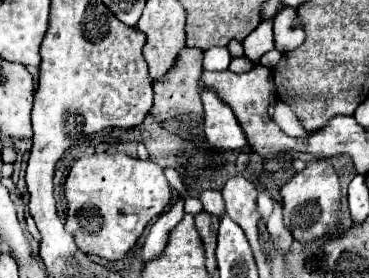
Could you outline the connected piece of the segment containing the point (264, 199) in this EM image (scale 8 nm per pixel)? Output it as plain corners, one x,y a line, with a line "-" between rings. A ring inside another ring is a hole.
259,192
257,198
257,207
262,220
266,220
272,214
272,199
269,195

